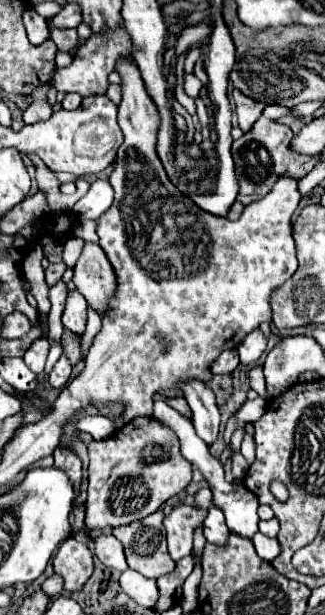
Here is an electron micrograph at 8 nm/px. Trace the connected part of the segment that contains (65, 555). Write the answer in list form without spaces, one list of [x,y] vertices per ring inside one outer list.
[[[66,538],[52,562],[54,572],[64,580],[64,589],[74,592],[82,590],[86,580],[92,576],[92,554],[86,544],[76,538]]]

